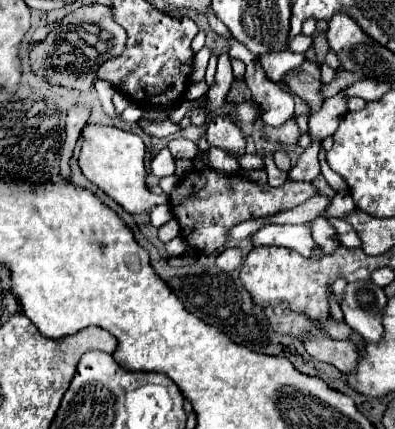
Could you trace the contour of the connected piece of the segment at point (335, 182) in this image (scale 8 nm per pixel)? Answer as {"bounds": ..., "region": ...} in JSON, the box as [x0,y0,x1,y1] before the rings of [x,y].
{"bounds":[319,146,347,192],"region":[[[320,146],[319,162],[321,166],[321,172],[323,176],[325,176],[325,180],[327,180],[327,184],[329,184],[329,186],[331,186],[335,192],[339,192],[339,190],[347,190],[347,186],[343,184],[343,178],[339,178],[335,172],[331,172],[331,170],[327,168],[325,154],[326,151],[324,151]]]}

